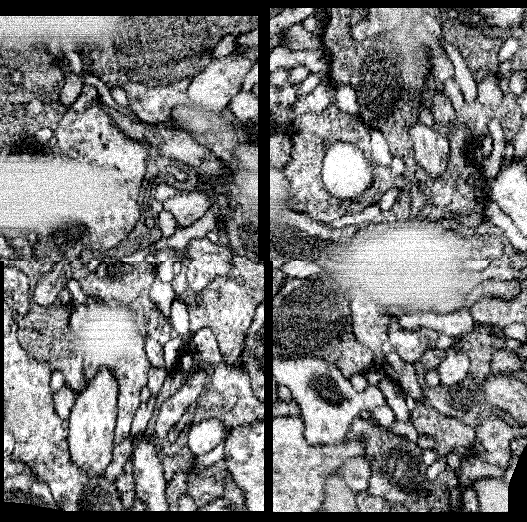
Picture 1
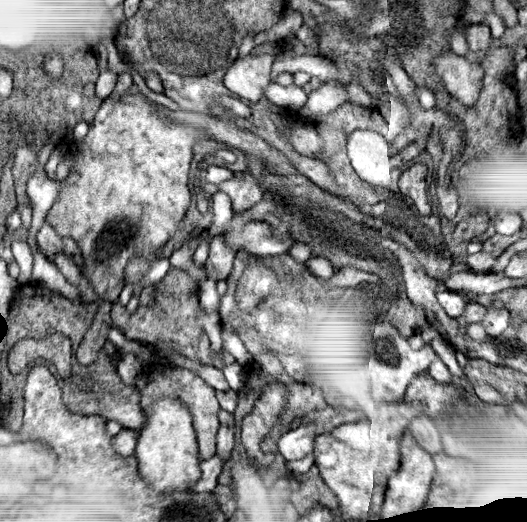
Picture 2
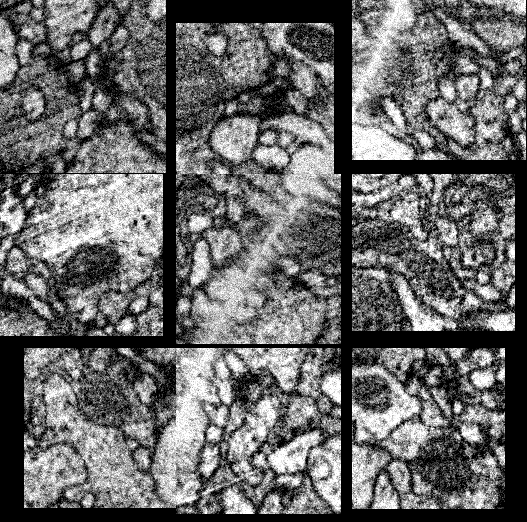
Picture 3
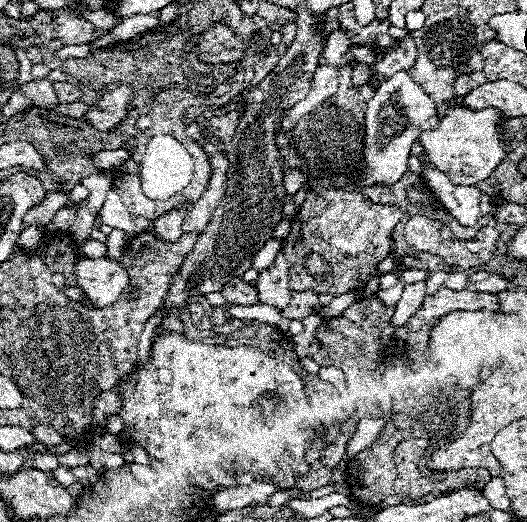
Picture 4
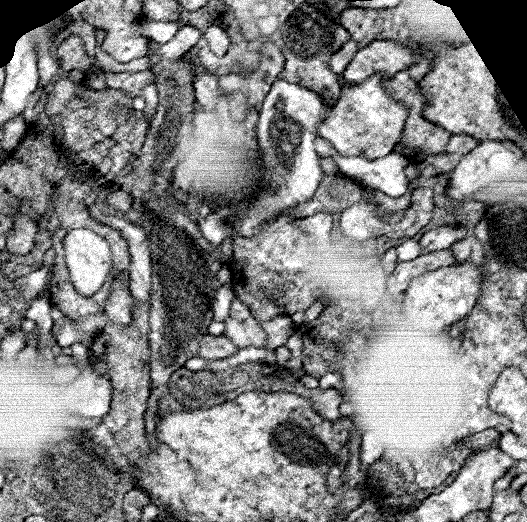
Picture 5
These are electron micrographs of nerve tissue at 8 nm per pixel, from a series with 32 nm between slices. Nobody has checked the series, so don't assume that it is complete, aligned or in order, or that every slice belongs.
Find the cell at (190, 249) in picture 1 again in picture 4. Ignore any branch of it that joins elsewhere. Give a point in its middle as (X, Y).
(272, 283)

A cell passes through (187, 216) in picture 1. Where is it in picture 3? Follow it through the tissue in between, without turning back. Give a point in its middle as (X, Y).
(225, 244)

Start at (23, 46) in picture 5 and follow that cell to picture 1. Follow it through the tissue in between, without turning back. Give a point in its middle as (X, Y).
(512, 190)

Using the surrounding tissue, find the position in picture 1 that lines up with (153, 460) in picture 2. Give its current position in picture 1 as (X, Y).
(80, 430)

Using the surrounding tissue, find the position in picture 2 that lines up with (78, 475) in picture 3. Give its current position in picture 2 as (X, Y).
(49, 469)

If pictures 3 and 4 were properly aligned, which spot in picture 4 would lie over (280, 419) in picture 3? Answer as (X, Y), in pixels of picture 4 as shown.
(428, 217)

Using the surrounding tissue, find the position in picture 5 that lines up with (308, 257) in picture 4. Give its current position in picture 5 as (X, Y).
(261, 290)

